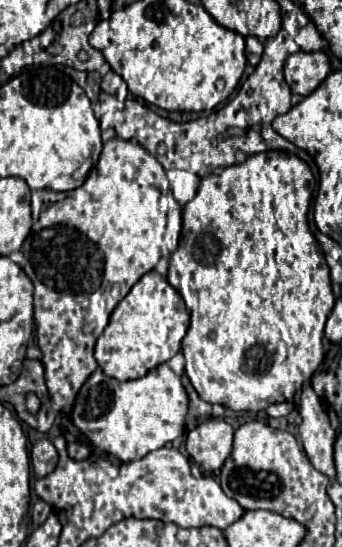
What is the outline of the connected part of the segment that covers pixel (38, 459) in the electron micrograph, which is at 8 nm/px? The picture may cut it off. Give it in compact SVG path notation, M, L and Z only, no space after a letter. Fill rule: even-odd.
M40 439L32 445L30 459L35 475L46 477L48 473L54 471L56 463L58 463L58 453L48 439Z

